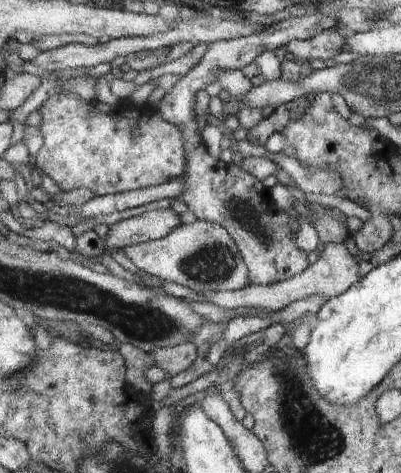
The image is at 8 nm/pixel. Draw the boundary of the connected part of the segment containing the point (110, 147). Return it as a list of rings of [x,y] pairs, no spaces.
[[[57,94],[48,98],[40,107],[42,122],[38,126],[43,133],[44,144],[34,159],[34,168],[46,173],[63,192],[86,187],[99,196],[108,196],[160,186],[173,177],[180,177],[185,168],[182,134],[162,113],[145,103],[135,105],[129,98],[109,105],[101,101],[85,101],[79,96]]]

